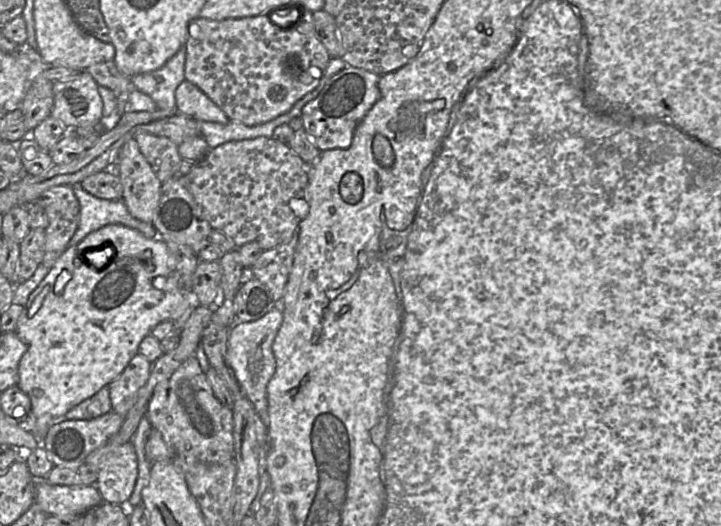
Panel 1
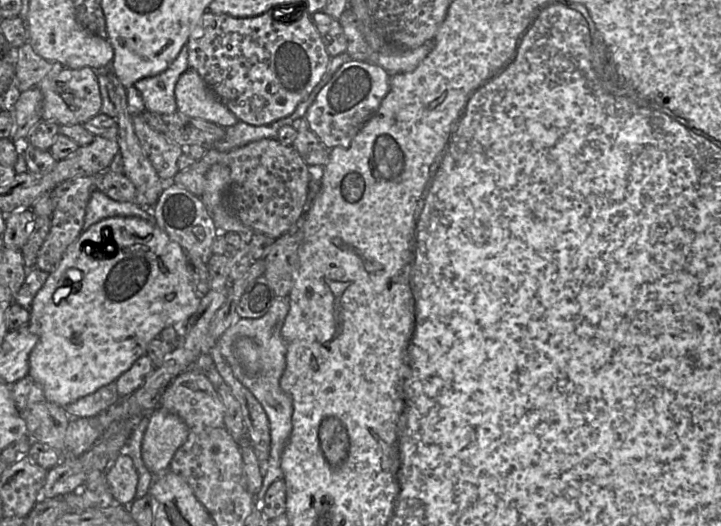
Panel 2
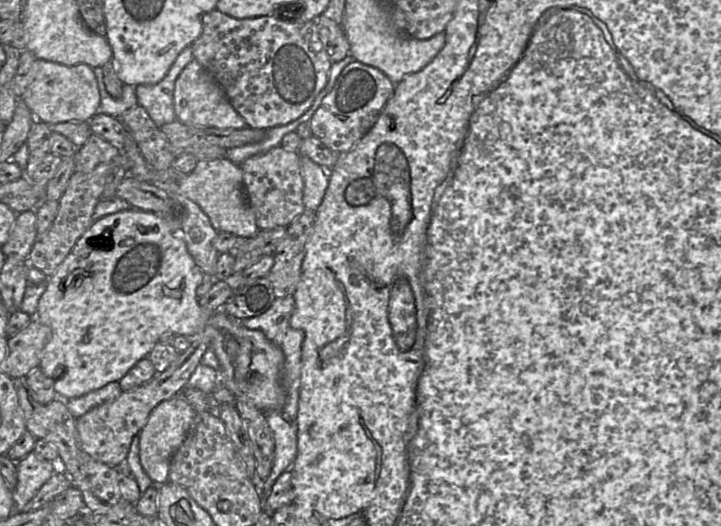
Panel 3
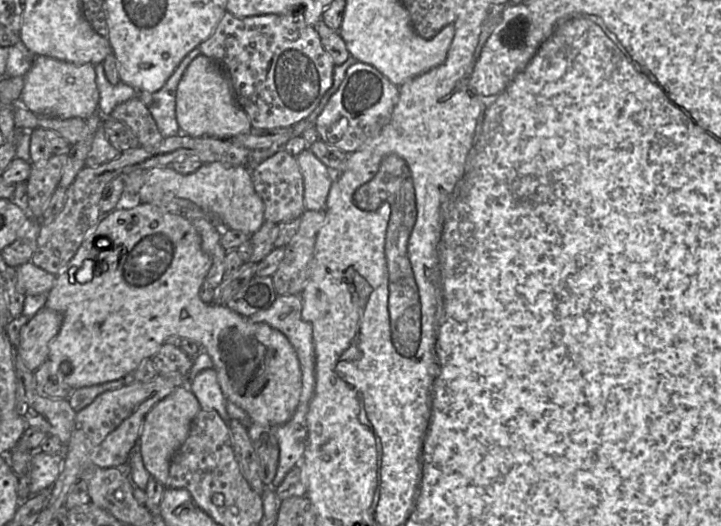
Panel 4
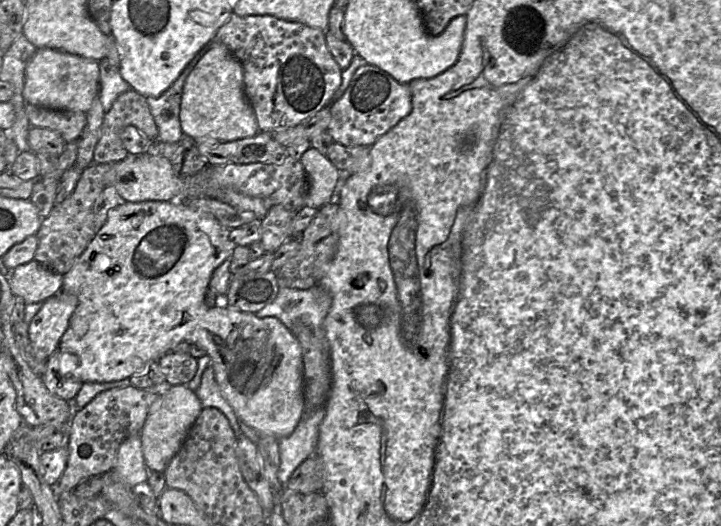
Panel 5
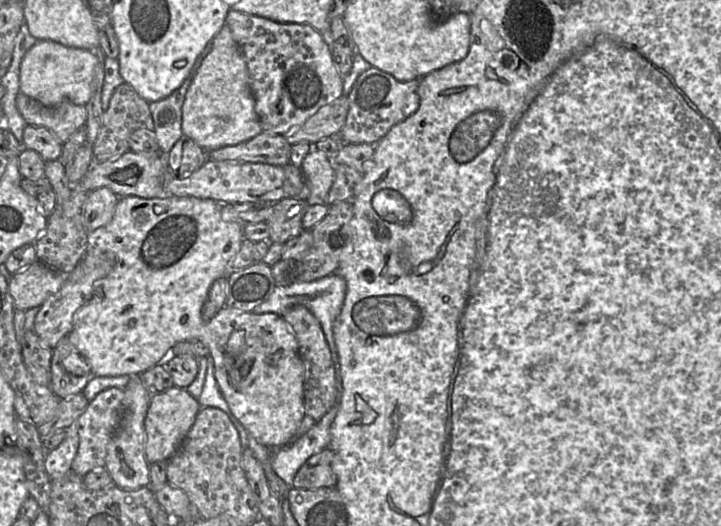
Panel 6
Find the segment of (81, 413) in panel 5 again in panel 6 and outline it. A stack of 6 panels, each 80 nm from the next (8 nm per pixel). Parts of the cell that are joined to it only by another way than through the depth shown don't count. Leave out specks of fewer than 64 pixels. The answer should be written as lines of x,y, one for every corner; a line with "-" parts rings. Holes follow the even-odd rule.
112,387
100,392
91,400
74,426
79,435
79,447
71,464
71,472
84,477
89,471
105,467
107,447
112,440
123,414
124,389

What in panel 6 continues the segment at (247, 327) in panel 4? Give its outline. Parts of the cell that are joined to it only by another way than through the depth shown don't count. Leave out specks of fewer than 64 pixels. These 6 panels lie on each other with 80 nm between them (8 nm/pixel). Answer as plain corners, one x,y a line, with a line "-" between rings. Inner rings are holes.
137,196
119,197
112,220
95,231
88,234
88,244
83,256
83,262
89,269
95,269
104,261
110,261
111,272
102,279
94,282
94,288
101,286
104,298
92,297
73,316
73,329
67,335
70,342
84,357
95,376
122,376
140,375
157,364
162,364
171,354
172,348
181,341
201,341
210,350
210,357
215,366
215,378
220,391
225,398
231,412
239,420
240,424
260,444
269,449
278,449
288,444
296,435
297,429
305,414
304,408
304,364
299,354
299,346
296,336
289,328
282,316
276,313
255,314
245,312
227,306
221,308
209,321
202,318
202,308
208,299
212,283
223,276
228,276
232,270
232,260
238,253
244,240
243,224
238,221
225,220
222,215
223,204
212,199
195,197
169,196
167,198
141,198

